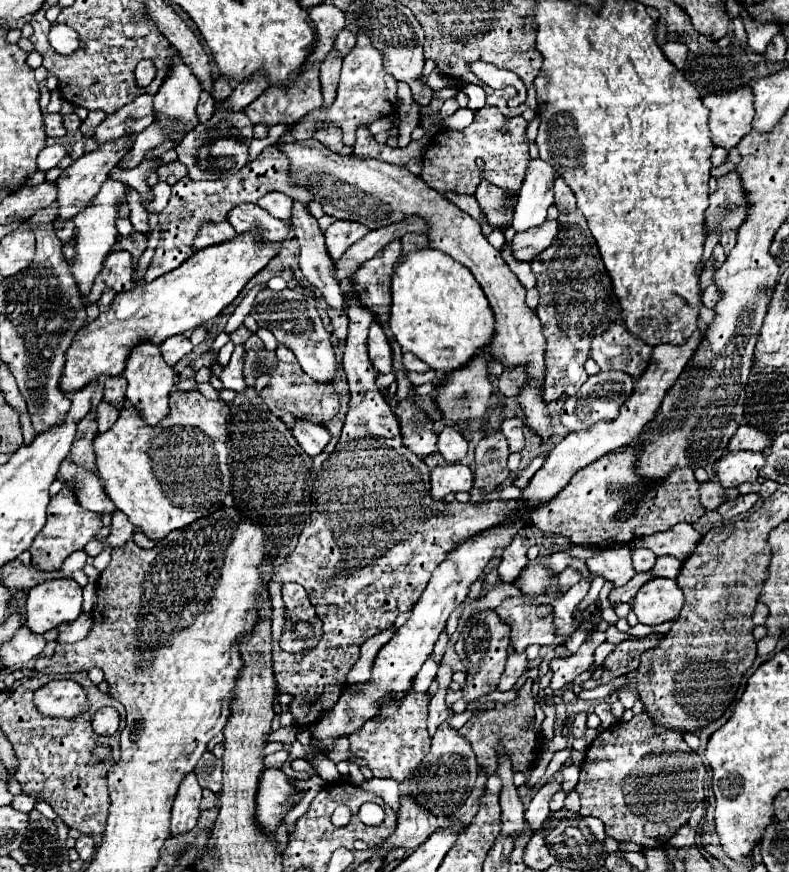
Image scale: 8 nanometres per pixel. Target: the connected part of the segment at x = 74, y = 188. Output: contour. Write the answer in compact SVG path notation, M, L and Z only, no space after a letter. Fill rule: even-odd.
M117 138L113 142L105 142L101 144L97 150L83 154L79 160L75 160L69 168L65 168L57 180L57 202L59 202L59 218L75 218L75 214L79 214L91 200L93 194L97 194L97 190L101 188L101 182L105 182L107 174L111 168L117 166L117 162L129 152L131 148L125 146L125 138Z

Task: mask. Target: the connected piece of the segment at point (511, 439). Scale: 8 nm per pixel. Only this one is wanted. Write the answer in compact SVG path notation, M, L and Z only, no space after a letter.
M521 418L503 420L501 432L505 434L505 438L509 442L509 452L521 452L523 450L525 438L523 438L523 420Z

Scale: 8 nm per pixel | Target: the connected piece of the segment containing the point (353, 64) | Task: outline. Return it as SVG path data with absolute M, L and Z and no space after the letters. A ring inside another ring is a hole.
M357 34L357 44L343 60L337 100L329 108L313 110L309 116L305 116L301 122L297 122L293 126L291 134L295 140L307 140L313 136L315 128L321 122L333 122L343 130L345 146L353 146L355 144L355 130L359 126L367 126L383 116L395 116L399 112L399 104L401 104L401 100L397 96L397 80L385 72L383 54L371 44L369 36Z

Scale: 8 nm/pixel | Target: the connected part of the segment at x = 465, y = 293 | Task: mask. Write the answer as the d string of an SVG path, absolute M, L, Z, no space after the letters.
M425 248L401 256L399 264L395 266L395 278L391 280L391 292L393 302L389 312L389 328L395 340L401 344L403 352L415 354L431 370L443 374L449 374L449 370L459 370L465 362L469 362L469 358L473 358L473 354L477 354L477 350L481 350L481 346L491 344L491 338L495 334L495 318L491 306L473 274L447 254Z

